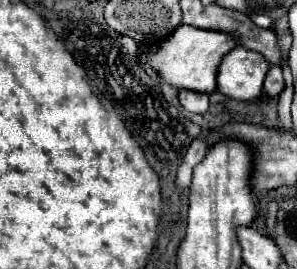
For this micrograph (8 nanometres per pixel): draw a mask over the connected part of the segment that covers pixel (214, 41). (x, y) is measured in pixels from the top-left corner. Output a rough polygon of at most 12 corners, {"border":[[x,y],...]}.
{"border":[[179,25],[143,45],[145,69],[201,93],[217,89],[217,67],[237,47],[223,31]]}

